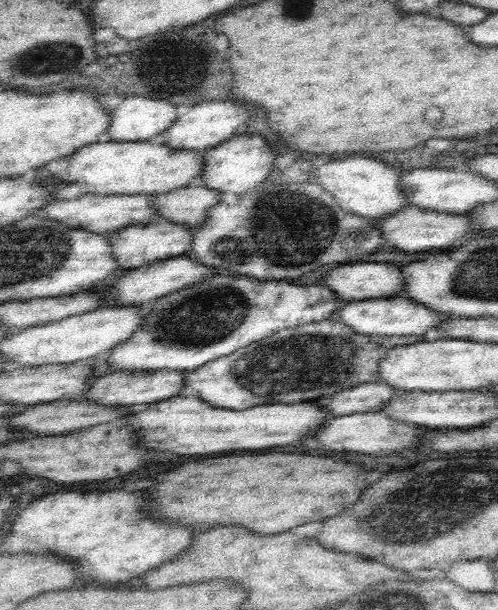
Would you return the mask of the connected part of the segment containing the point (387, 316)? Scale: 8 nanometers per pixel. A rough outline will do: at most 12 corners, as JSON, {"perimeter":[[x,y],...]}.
{"perimeter":[[396,296],[330,315],[360,334],[443,339],[446,314]]}

